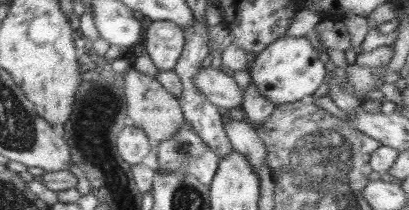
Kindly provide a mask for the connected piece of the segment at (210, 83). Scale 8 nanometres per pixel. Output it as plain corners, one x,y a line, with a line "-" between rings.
212,67
200,69
193,78
195,86
218,108
232,109
243,105
244,95
233,75

